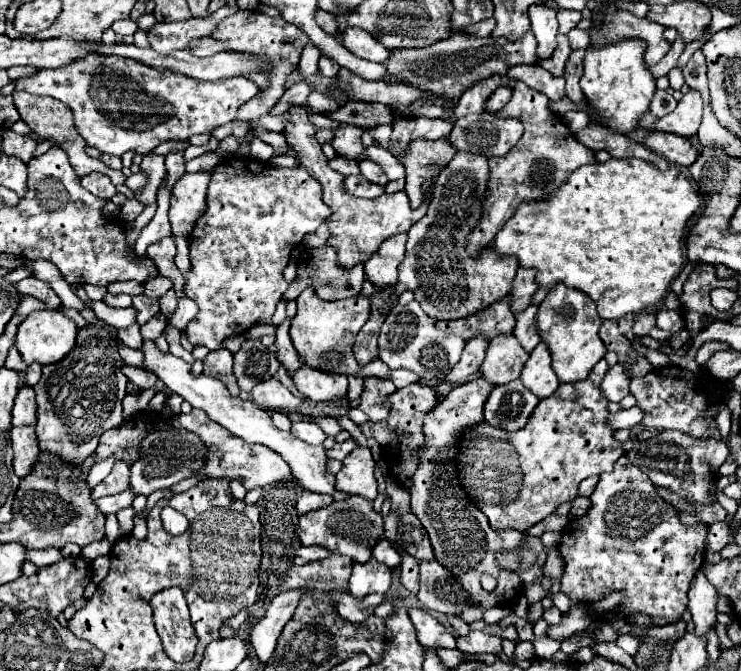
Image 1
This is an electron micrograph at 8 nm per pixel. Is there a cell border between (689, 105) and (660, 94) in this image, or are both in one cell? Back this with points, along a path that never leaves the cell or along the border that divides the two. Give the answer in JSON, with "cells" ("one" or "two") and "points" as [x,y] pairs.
{"cells":"two","points":[[657,119],[667,116],[669,113],[671,113],[671,111],[674,111],[678,102]]}

